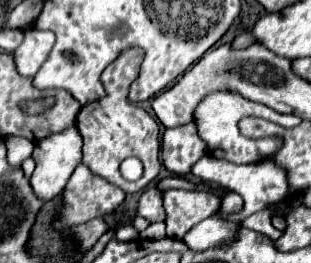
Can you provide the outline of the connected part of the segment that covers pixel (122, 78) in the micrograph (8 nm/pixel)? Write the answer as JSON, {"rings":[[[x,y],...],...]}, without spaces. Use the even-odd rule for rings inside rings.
{"rings":[[[131,48],[122,52],[119,60],[105,70],[103,82],[107,88],[107,96],[83,106],[79,110],[77,122],[75,122],[77,130],[83,136],[83,164],[91,170],[91,174],[101,176],[109,184],[123,188],[123,192],[127,192],[127,194],[143,190],[149,182],[153,182],[157,178],[161,169],[159,168],[159,164],[161,164],[159,124],[149,112],[145,112],[143,108],[139,108],[127,100],[129,86],[135,80],[135,76],[139,74],[141,58],[143,58],[143,50],[140,48]],[[129,156],[135,156],[143,162],[143,178],[139,178],[137,182],[127,182],[119,172],[119,164]]]}

